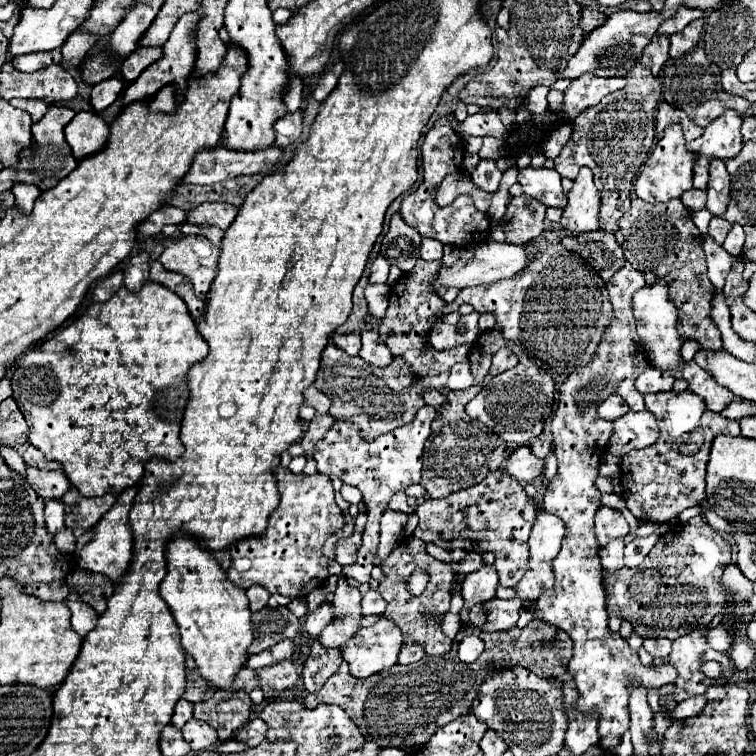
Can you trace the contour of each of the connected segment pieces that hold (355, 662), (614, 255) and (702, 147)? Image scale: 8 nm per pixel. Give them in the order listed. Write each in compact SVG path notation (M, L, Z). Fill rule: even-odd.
M382 616L372 626L360 628L340 646L340 652L350 666L350 674L362 680L394 666L402 642L404 636L400 628Z
M602 230L586 232L586 236L562 234L562 246L578 252L602 276L604 282L608 282L626 262L616 238Z
M726 110L720 118L704 128L704 134L700 138L688 142L688 150L720 160L734 158L742 150L740 124L742 118L738 116L738 112Z

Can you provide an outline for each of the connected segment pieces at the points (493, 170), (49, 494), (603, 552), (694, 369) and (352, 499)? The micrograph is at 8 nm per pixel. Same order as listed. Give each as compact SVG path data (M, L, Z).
M480 160L480 164L476 166L476 170L474 170L472 176L470 176L470 180L472 180L478 188L482 188L482 190L486 190L486 192L496 192L498 186L500 186L500 178L502 178L500 170L498 170L496 164L490 162L490 160Z
M26 468L26 480L42 498L62 498L66 488L70 488L70 480L62 470L50 472L40 468Z
M618 538L614 542L608 542L604 548L600 548L600 560L602 560L602 566L608 574L612 574L612 572L616 572L618 568L624 566L622 550L624 550L624 540L622 538Z
M694 360L684 362L684 368L680 374L688 382L688 390L698 394L704 400L704 404L708 406L708 410L712 410L712 412L722 412L722 408L730 400L734 400L734 394L728 388L722 388L706 370L698 368L698 364Z
M342 486L340 494L342 494L342 498L344 498L348 504L360 504L360 502L362 502L360 490L354 488L354 486Z

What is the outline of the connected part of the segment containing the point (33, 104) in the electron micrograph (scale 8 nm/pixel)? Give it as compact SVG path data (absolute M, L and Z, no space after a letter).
M10 100L10 104L14 108L20 108L20 110L26 110L32 118L32 122L38 122L42 120L42 116L46 114L46 104L42 104L42 100Z

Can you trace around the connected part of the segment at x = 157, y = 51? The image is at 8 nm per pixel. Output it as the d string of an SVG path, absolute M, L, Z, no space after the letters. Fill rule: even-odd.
M152 46L152 48L136 48L124 62L122 62L122 78L126 82L134 82L150 64L158 62L162 58L162 48Z

